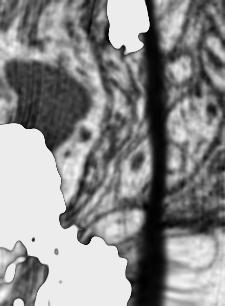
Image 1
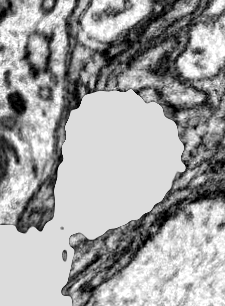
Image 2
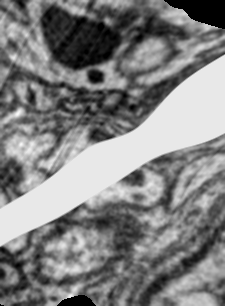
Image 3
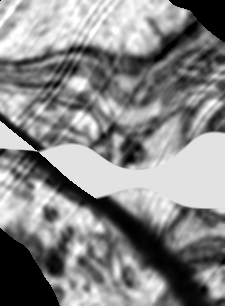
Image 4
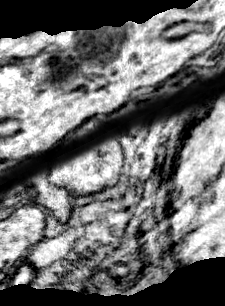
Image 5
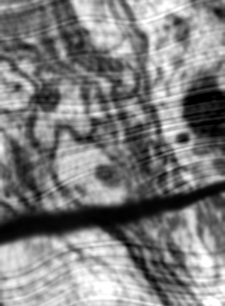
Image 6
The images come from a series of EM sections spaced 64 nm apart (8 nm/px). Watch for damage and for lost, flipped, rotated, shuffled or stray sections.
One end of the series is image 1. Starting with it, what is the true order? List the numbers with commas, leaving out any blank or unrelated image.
1, 3, 6, 5, 2, 4

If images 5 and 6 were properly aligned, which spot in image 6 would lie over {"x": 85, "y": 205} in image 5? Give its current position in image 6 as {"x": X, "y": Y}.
{"x": 44, "y": 173}

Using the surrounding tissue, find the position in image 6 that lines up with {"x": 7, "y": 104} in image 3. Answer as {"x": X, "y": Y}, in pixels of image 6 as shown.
{"x": 104, "y": 67}

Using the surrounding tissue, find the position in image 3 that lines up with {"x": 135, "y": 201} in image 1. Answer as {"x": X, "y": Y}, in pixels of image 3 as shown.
{"x": 171, "y": 192}

